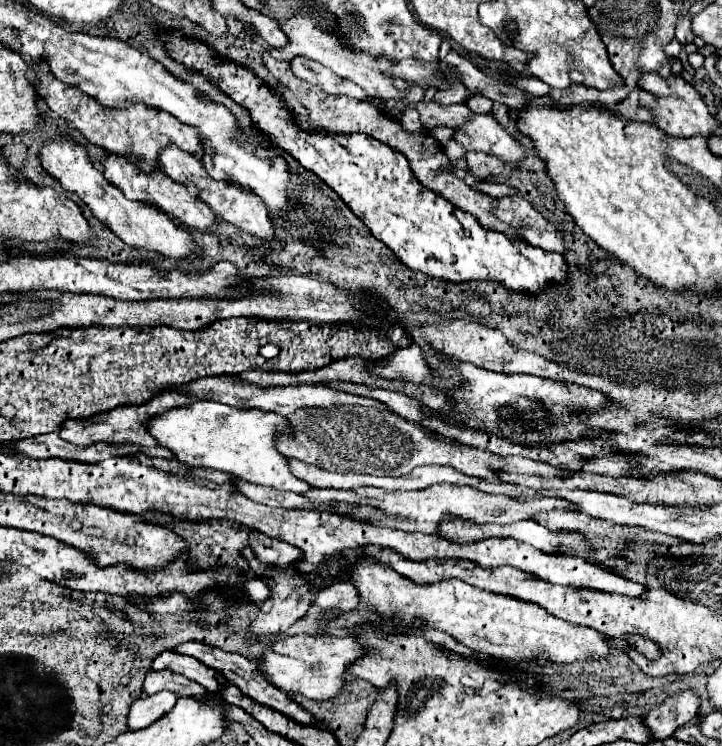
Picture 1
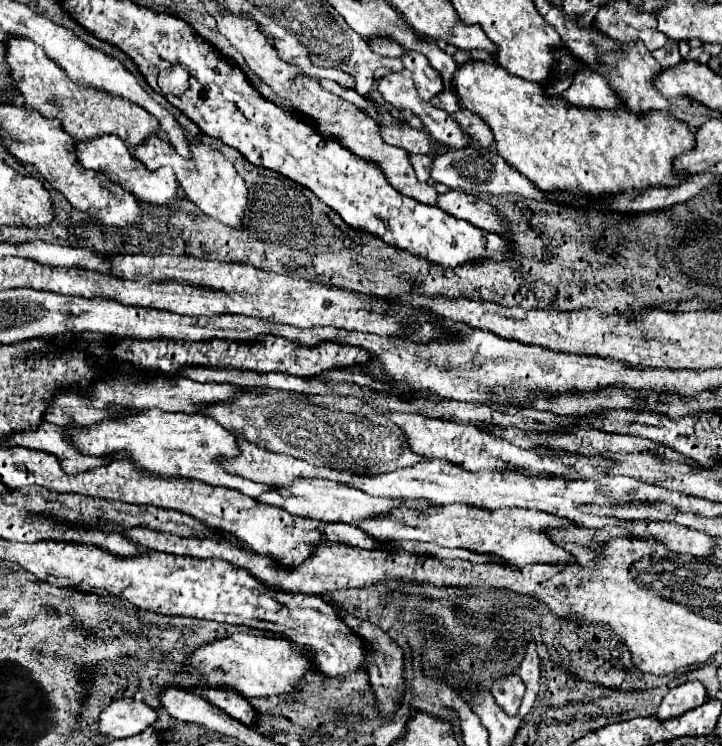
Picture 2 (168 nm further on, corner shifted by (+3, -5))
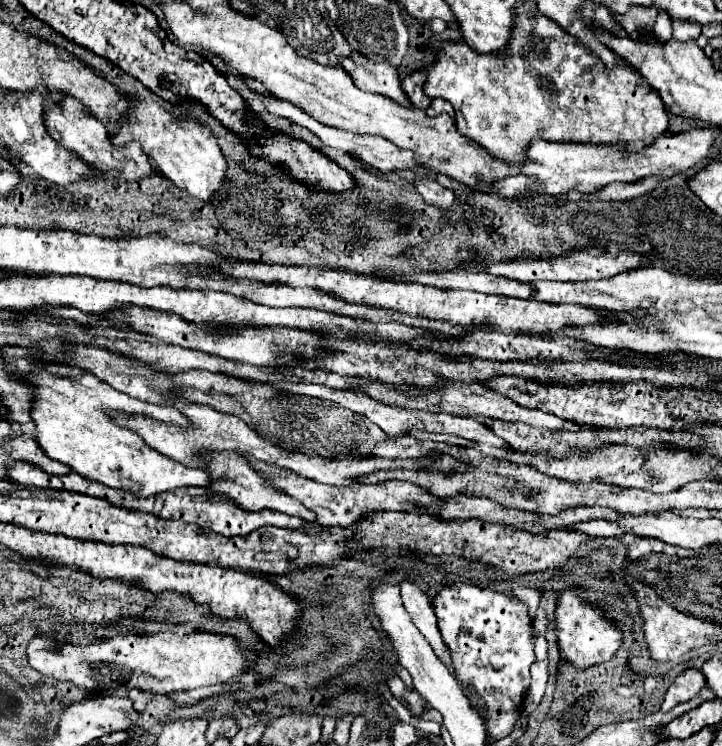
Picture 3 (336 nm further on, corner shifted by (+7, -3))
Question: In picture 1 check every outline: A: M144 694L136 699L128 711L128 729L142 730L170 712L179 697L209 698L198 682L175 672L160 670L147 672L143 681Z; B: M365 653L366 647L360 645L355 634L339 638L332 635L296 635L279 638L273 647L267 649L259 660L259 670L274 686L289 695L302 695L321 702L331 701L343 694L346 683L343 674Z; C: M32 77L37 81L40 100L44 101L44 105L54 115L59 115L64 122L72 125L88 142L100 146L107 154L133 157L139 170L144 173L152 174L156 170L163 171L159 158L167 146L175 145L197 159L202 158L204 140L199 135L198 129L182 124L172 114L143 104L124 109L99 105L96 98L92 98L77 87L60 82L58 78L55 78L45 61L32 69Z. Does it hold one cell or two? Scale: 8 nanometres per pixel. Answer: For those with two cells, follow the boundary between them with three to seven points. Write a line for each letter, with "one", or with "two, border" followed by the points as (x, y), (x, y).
A: two, border (144, 694), (167, 689), (180, 696)
B: one
C: one

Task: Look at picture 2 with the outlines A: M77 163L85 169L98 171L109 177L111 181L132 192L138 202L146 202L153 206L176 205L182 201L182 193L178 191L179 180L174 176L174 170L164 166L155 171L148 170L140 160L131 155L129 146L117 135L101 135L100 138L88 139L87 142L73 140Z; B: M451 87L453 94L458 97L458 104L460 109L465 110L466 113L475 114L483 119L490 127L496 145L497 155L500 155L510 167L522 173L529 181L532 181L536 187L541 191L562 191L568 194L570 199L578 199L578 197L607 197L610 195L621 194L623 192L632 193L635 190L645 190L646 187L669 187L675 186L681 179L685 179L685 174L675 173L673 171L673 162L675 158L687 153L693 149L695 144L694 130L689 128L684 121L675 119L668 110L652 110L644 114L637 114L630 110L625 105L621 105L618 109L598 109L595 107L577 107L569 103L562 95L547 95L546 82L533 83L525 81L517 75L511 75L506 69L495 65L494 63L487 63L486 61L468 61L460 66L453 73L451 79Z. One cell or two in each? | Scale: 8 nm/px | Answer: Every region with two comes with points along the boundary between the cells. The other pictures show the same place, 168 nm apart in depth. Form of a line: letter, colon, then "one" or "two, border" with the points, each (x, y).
A: one
B: one

